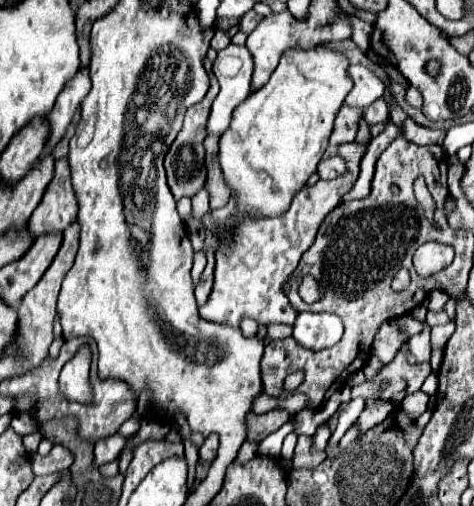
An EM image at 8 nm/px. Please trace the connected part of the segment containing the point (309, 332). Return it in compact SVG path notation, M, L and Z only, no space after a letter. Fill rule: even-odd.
M299 312L293 324L293 338L309 350L331 348L341 336L343 324L331 312Z

